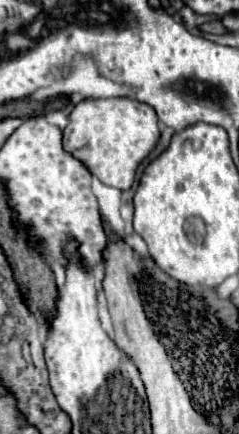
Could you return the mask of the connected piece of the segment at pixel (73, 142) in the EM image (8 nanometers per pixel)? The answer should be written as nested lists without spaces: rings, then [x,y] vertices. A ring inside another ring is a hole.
[[[130,97],[86,99],[70,113],[70,123],[62,129],[62,145],[66,153],[82,161],[86,169],[104,185],[128,191],[134,183],[136,167],[152,151],[160,137],[158,117],[154,109]]]

